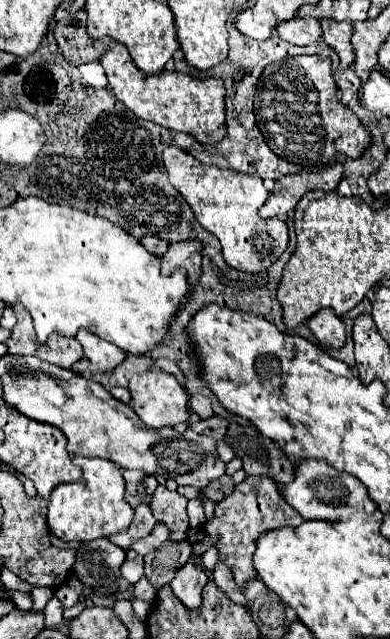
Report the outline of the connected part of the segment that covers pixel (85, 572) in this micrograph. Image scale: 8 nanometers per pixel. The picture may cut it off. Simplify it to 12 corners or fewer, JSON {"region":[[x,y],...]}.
{"region":[[107,538],[79,546],[73,574],[99,596],[123,598],[125,550]]}

